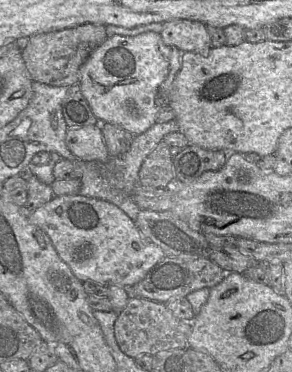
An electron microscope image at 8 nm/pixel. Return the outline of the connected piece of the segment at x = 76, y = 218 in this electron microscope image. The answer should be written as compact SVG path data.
M79 194L55 196L27 215L47 234L60 258L81 282L91 280L106 286L130 287L165 257L159 246L142 235L133 219L102 199Z

